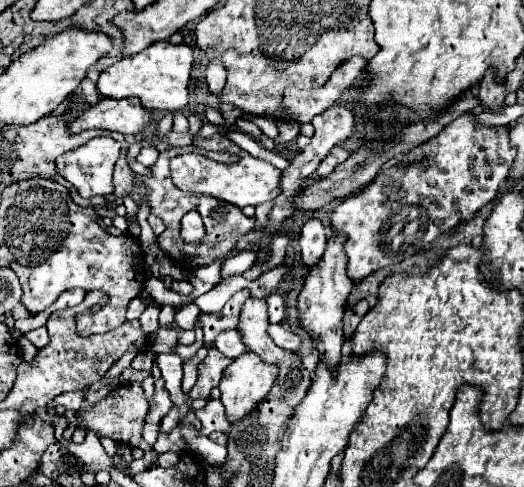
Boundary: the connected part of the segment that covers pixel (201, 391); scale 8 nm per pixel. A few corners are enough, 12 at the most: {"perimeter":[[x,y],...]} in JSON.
{"perimeter":[[211,348],[199,364],[191,398],[209,398],[231,358]]}

